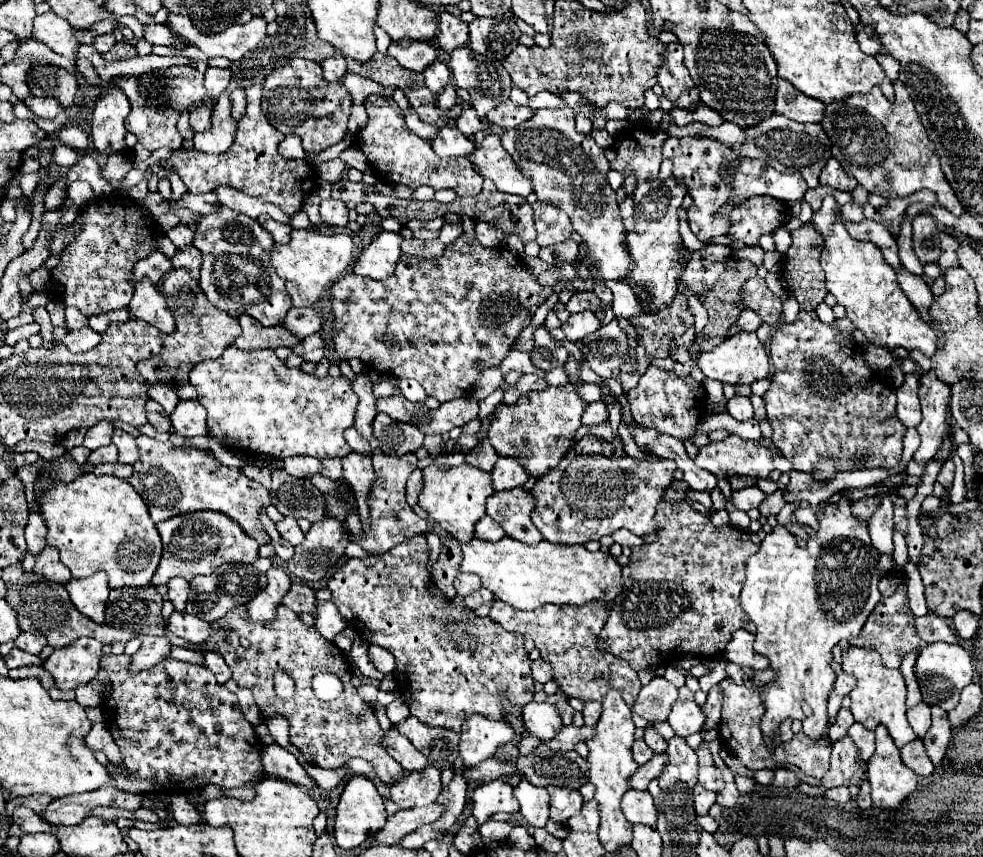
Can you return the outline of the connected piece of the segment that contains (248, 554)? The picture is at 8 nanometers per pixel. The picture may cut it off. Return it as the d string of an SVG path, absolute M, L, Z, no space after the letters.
M192 512L184 516L174 516L170 520L156 524L162 536L162 560L152 576L150 584L160 586L168 584L170 578L180 576L184 580L192 580L198 574L212 574L214 568L222 564L252 564L258 558L258 544L256 540L248 538L244 530L228 516L220 512Z

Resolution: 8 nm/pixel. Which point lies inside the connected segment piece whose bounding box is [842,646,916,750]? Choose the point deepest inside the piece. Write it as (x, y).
(879, 699)

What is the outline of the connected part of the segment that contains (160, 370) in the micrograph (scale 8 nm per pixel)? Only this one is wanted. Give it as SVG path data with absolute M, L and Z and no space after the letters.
M172 270L162 282L162 294L168 302L168 308L174 312L176 332L166 336L156 362L142 360L136 368L150 384L180 388L188 384L188 374L200 360L220 356L234 342L234 338L240 336L240 324L236 318L220 312L206 300L200 284L192 280L186 270Z

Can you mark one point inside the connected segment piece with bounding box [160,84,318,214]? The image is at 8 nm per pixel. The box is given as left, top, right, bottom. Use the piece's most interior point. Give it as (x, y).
(252, 165)

